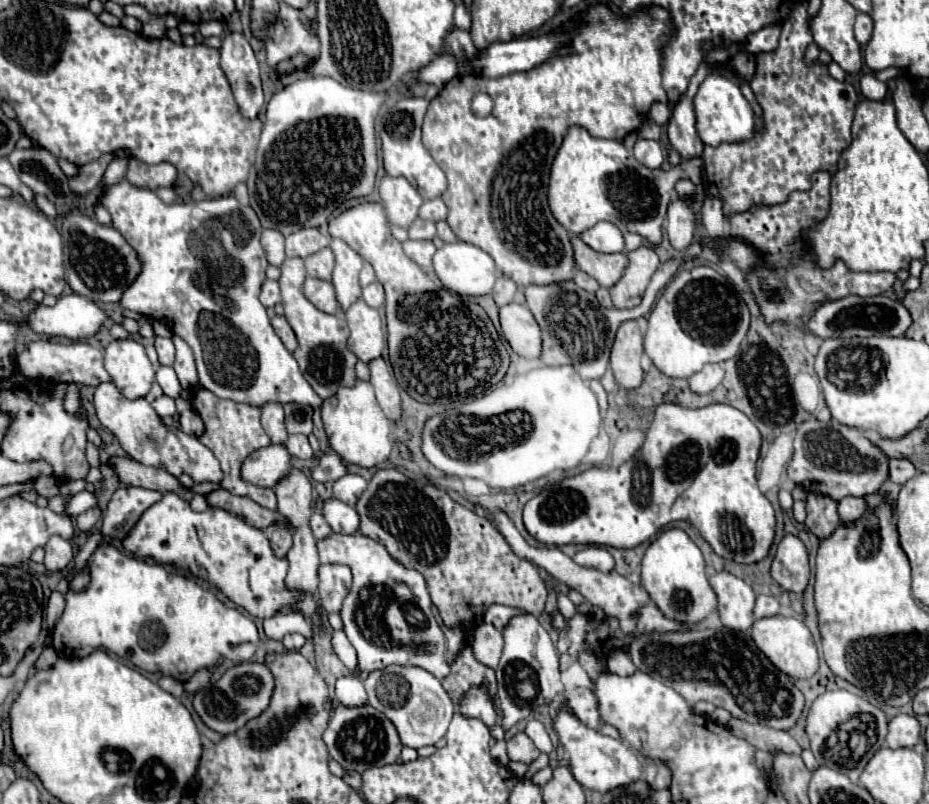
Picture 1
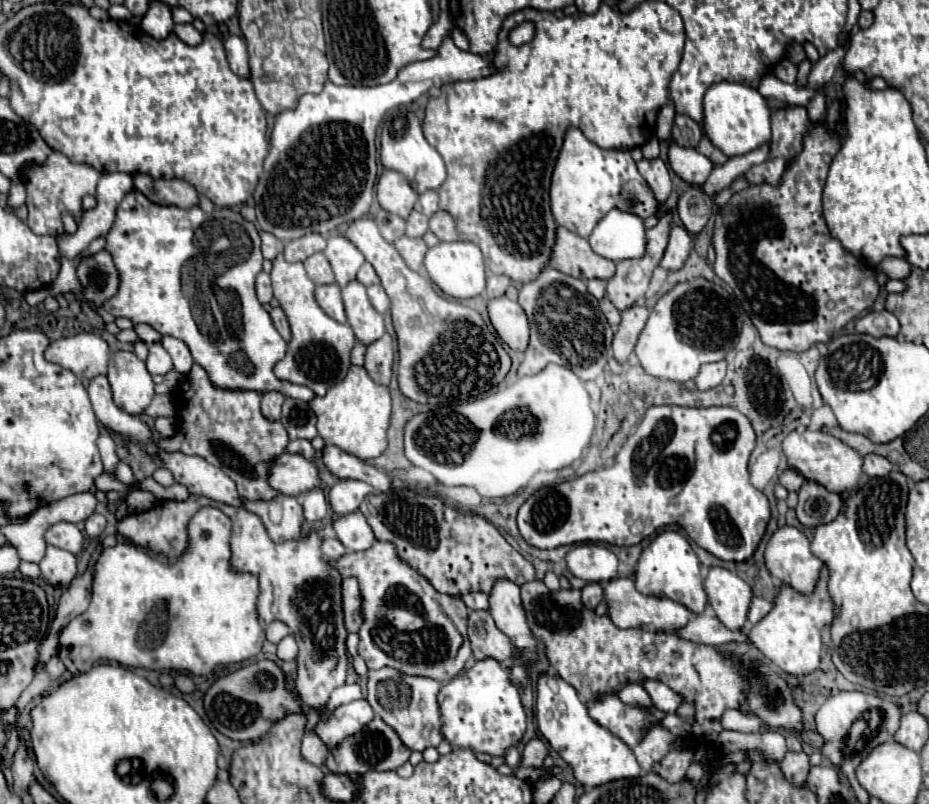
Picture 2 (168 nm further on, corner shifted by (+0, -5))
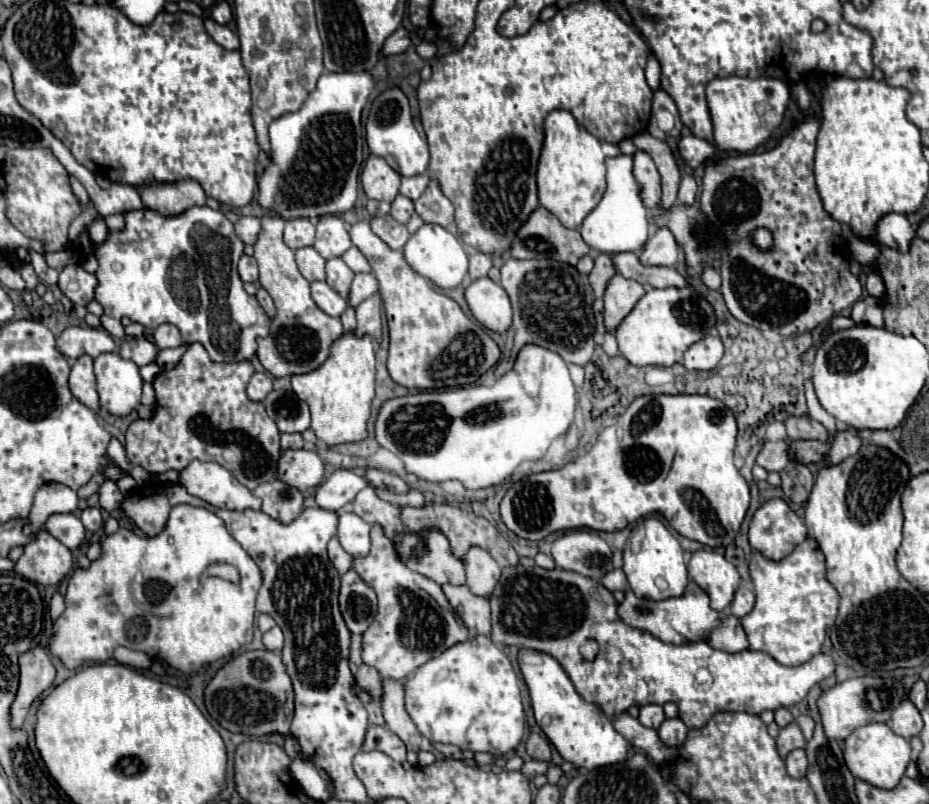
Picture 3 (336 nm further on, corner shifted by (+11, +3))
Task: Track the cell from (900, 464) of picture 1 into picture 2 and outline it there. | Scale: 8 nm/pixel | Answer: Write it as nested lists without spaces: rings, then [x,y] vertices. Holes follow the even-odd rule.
[[[867,454],[863,456],[863,472],[867,476],[887,476],[891,470],[895,470],[895,466],[877,454]]]

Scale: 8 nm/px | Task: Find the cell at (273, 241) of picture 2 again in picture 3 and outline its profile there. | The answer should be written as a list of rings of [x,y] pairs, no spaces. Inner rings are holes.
[[[242,216],[236,222],[236,230],[238,230],[238,236],[244,240],[244,244],[254,244],[258,240],[258,234],[260,234],[262,226],[260,226],[260,220],[258,218]]]

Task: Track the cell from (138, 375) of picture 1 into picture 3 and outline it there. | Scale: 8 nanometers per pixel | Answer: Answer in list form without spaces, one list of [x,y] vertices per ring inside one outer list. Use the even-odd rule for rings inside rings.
[[[104,352],[94,360],[100,404],[114,416],[126,416],[140,404],[142,378],[138,366],[116,352]]]

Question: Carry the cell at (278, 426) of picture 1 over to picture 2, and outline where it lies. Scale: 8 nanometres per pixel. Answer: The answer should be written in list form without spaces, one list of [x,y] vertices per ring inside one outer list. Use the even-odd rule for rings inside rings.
[[[265,392],[261,396],[261,412],[267,420],[279,420],[281,418],[281,404],[285,396],[279,392]]]

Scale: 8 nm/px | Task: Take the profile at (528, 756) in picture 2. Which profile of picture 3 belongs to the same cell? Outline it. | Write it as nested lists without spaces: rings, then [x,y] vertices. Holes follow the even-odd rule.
[[[532,732],[526,740],[526,752],[534,760],[550,760],[550,742],[548,742],[548,738],[544,734]]]

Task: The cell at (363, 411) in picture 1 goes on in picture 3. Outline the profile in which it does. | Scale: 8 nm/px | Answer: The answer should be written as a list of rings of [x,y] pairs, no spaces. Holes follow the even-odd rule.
[[[344,334],[334,342],[330,358],[318,370],[292,376],[292,390],[310,406],[310,428],[316,432],[318,440],[336,446],[368,438],[368,418],[376,394],[374,366],[374,342],[370,338],[356,338],[356,334]]]

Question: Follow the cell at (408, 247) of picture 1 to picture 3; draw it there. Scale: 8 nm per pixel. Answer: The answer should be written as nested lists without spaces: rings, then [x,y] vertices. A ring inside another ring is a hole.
[[[390,214],[370,220],[370,226],[372,226],[374,234],[378,238],[382,238],[392,250],[402,250],[410,238],[410,232],[406,230],[406,226],[400,222],[394,222],[394,218]]]

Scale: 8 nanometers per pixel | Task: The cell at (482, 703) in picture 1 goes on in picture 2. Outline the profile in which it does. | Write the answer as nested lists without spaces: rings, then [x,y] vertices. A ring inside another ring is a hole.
[[[495,658],[471,662],[463,674],[443,684],[437,694],[441,710],[441,734],[451,746],[485,752],[491,756],[505,756],[511,746],[519,746],[527,728],[527,714],[521,704],[519,688],[509,678],[505,668]]]

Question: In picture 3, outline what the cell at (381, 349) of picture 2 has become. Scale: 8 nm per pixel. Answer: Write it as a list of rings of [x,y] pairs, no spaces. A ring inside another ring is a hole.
[[[374,294],[374,298],[366,298],[356,306],[356,318],[358,318],[358,328],[356,336],[370,336],[380,344],[382,340],[382,316],[380,316],[380,294]]]

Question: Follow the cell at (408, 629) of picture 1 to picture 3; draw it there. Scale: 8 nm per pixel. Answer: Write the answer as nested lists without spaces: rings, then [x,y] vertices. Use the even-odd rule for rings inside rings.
[[[382,526],[372,528],[372,548],[366,556],[354,558],[352,568],[378,596],[378,612],[368,630],[362,634],[362,662],[376,668],[380,676],[406,680],[422,664],[466,640],[458,618],[450,610],[440,608],[436,600],[418,586],[420,580],[416,578],[424,576],[410,570],[398,558],[398,552]]]

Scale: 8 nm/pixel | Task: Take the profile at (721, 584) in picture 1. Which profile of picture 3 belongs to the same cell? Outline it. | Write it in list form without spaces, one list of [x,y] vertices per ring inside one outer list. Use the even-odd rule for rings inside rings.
[[[698,550],[688,562],[688,574],[710,596],[710,606],[716,612],[728,610],[740,586],[740,574],[724,556],[712,550]]]

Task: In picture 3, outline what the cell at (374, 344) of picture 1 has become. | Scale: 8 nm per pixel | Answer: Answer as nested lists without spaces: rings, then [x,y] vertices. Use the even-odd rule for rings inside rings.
[[[332,258],[326,262],[326,282],[344,300],[350,298],[350,282],[352,280],[354,280],[354,272],[342,262],[342,258]]]

